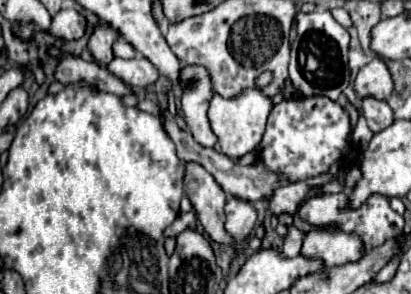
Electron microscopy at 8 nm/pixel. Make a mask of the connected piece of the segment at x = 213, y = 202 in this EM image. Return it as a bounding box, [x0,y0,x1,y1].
[186,164,232,244]

